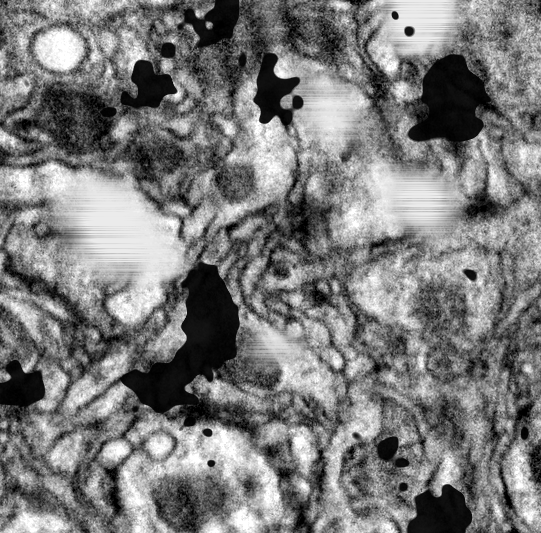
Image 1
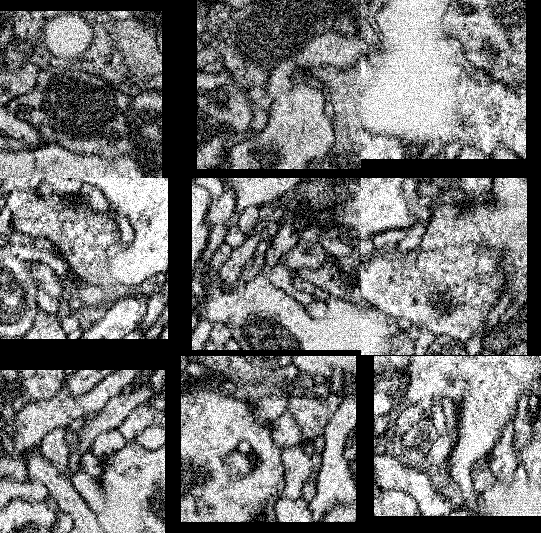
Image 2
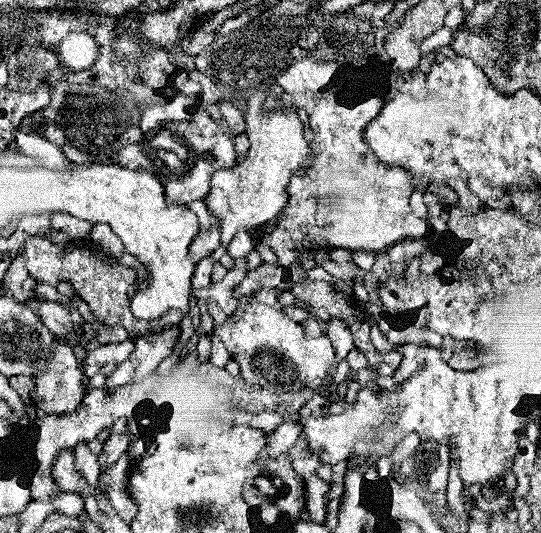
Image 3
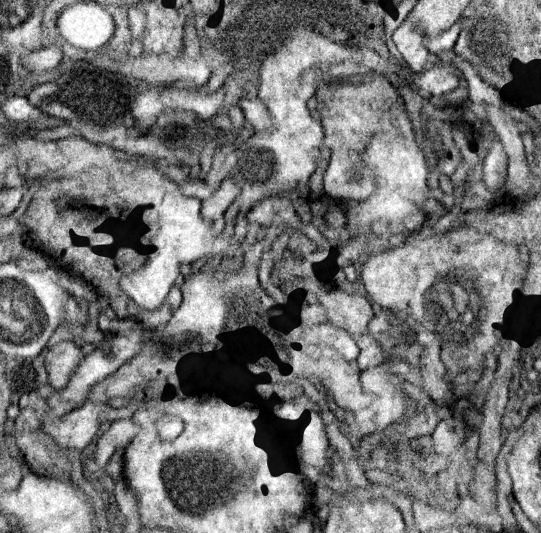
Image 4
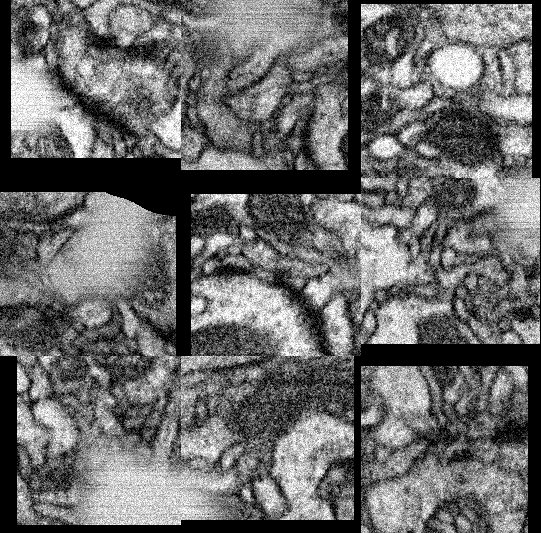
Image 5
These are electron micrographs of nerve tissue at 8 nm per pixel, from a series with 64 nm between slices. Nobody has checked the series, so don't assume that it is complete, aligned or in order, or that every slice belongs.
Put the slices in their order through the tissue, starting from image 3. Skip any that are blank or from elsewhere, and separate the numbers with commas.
3, 2, 1, 4, 5

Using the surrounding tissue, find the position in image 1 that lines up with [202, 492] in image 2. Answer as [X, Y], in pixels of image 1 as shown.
[202, 522]

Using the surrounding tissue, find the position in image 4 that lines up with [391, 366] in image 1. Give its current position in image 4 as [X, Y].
[403, 357]

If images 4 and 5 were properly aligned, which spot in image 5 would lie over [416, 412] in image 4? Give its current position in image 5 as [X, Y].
[86, 445]

